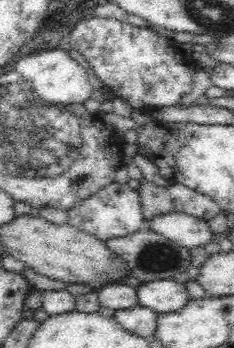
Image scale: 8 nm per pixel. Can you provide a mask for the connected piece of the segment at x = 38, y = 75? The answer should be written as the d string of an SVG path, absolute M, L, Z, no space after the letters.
M60 48L42 49L20 58L16 63L16 72L31 84L36 95L50 104L83 104L90 99L93 90L86 69L71 58L69 52Z

